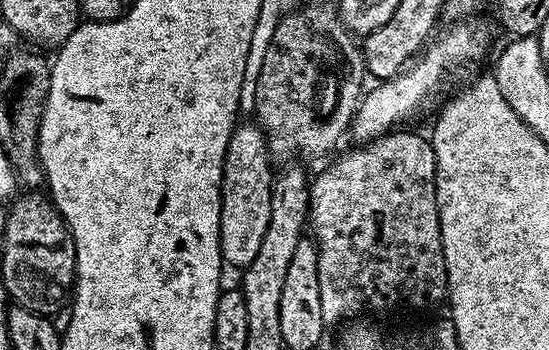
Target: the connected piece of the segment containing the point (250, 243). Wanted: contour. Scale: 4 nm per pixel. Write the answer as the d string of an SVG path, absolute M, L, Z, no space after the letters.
M236 124L233 135L229 139L223 164L223 202L219 242L224 262L230 268L232 265L236 271L242 271L249 263L253 263L257 251L261 251L265 231L269 231L269 207L273 184L272 158L267 148L267 134L259 128L258 124L250 124Z

